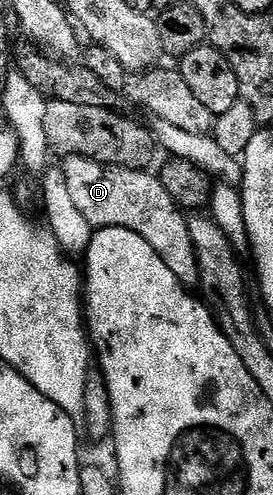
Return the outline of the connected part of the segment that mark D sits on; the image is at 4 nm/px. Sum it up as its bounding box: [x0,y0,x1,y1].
[62,157,200,287]

